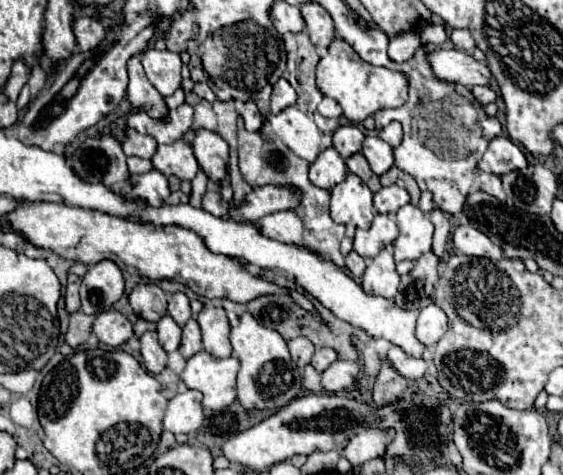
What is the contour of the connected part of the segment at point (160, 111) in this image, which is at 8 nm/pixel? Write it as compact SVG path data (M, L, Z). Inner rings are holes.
M131 58L129 60L129 88L127 88L127 98L133 108L149 114L155 120L165 120L167 118L167 104L165 98L153 88L153 84L147 80L141 60Z

